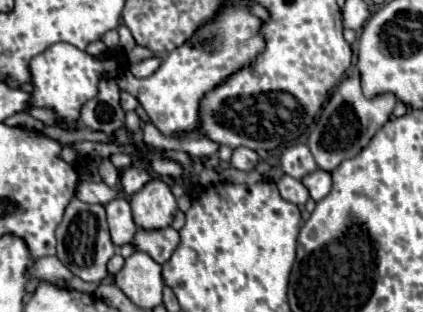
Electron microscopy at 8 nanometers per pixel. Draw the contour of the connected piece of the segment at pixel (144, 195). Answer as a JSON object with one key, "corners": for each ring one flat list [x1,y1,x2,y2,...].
{"corners":[[152,178,150,182,146,182,142,190,132,196,130,206,136,226,150,230,170,226,178,210,170,186,160,178]]}

